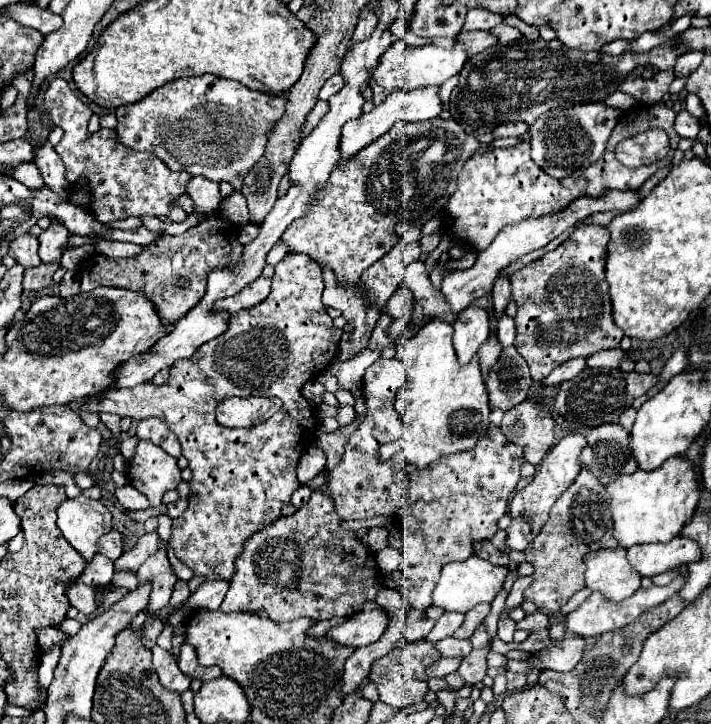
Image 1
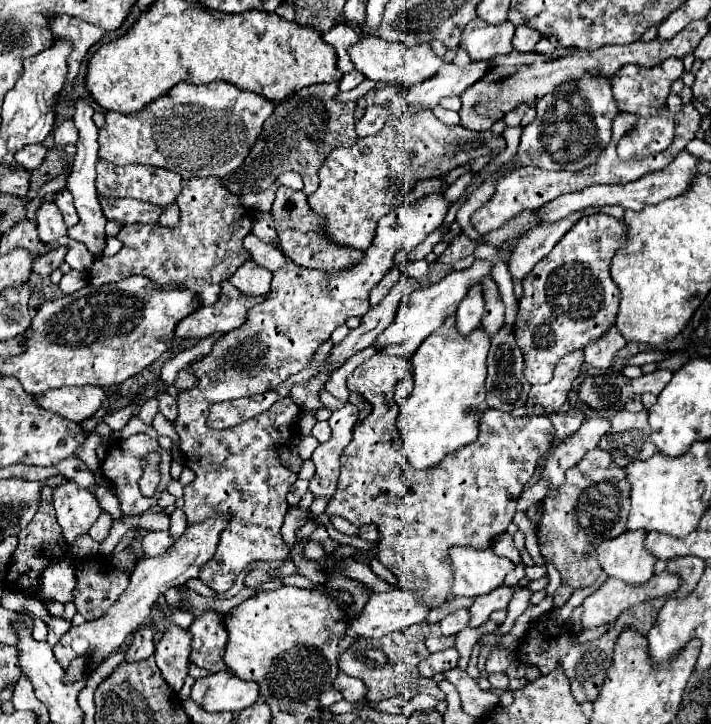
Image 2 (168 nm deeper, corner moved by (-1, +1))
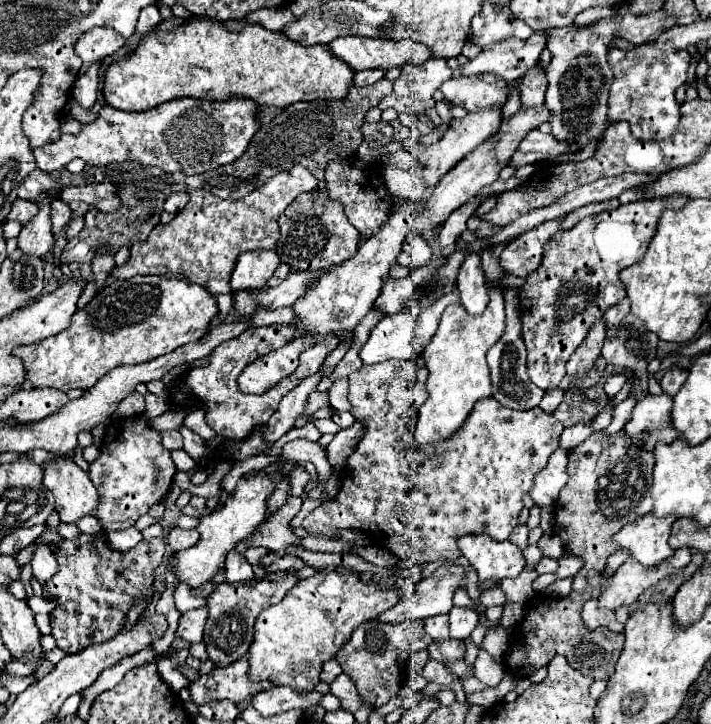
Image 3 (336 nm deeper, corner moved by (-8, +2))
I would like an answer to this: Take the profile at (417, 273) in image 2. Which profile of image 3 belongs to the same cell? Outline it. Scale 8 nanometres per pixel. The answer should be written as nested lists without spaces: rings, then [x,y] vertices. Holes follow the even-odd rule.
[[[408,235],[410,239],[404,241],[404,251],[410,255],[410,267],[424,267],[430,263],[432,249],[420,235]]]

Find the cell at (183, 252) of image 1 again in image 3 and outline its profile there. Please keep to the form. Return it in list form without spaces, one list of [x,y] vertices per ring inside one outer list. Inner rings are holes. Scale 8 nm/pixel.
[[[296,165],[290,171],[278,173],[266,185],[238,201],[218,199],[202,189],[190,189],[188,205],[170,223],[158,223],[146,241],[134,243],[130,247],[130,259],[124,265],[114,267],[110,277],[176,275],[202,285],[212,295],[230,293],[230,273],[234,271],[238,255],[254,249],[276,249],[280,237],[278,217],[300,193],[314,191],[316,187],[318,179],[302,165]]]

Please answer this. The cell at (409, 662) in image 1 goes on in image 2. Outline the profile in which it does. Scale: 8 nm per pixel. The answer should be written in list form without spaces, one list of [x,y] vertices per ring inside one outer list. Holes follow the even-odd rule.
[[[423,622],[423,624],[409,626],[407,630],[387,634],[383,638],[357,638],[353,646],[339,656],[339,670],[363,680],[369,702],[381,702],[381,700],[399,696],[407,692],[409,687],[415,694],[418,690],[416,681],[420,677],[417,666],[423,658],[429,656],[429,650],[425,648],[425,642],[423,642],[427,632],[429,632],[429,626],[427,622]]]

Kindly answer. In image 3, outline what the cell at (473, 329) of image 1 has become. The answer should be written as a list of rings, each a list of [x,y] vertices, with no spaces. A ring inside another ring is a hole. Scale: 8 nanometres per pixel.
[[[468,253],[464,259],[458,273],[458,289],[462,295],[462,307],[470,315],[482,315],[488,305],[488,285],[478,253]]]

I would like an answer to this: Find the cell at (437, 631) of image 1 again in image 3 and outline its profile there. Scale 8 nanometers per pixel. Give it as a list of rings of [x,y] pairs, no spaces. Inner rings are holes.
[[[452,607],[450,611],[450,637],[452,639],[466,639],[470,637],[472,629],[478,625],[478,613],[466,607]]]

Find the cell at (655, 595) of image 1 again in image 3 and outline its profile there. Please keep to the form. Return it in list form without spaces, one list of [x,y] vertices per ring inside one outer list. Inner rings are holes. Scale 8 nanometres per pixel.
[[[676,549],[674,555],[656,567],[644,567],[628,559],[612,577],[612,585],[598,597],[598,607],[616,611],[622,605],[632,605],[640,593],[656,585],[660,579],[684,569],[690,563],[690,549]]]

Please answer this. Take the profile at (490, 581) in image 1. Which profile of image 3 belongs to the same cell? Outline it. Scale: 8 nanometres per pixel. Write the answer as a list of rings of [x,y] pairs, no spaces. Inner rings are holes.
[[[488,535],[460,537],[458,549],[476,569],[480,583],[516,577],[526,565],[522,551],[516,545],[510,541],[494,541]]]

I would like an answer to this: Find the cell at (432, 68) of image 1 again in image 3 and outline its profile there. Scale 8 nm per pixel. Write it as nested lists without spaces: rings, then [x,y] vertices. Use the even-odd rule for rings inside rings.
[[[338,37],[328,43],[330,51],[346,61],[354,71],[362,69],[394,69],[408,63],[422,65],[432,57],[426,45],[404,39],[370,39],[370,37]]]

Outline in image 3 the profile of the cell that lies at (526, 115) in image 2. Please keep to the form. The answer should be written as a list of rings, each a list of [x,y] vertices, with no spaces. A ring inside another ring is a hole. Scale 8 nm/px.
[[[534,67],[522,77],[522,93],[520,93],[520,103],[524,109],[528,107],[538,107],[544,105],[544,91],[546,91],[546,75],[542,69]]]

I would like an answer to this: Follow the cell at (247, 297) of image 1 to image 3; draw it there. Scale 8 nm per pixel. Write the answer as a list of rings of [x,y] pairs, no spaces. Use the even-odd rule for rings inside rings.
[[[246,251],[238,257],[236,269],[232,273],[232,289],[262,289],[274,275],[280,257],[276,251]]]

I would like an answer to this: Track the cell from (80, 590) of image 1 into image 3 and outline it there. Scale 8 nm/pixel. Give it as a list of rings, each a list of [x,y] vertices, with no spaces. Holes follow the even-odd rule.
[[[40,547],[32,559],[32,571],[34,571],[34,577],[38,579],[38,583],[42,587],[46,587],[46,581],[50,577],[54,577],[54,573],[58,573],[58,561],[54,557],[54,553],[46,547]]]

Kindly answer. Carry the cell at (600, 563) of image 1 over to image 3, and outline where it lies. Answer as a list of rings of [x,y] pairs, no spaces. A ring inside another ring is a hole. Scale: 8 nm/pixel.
[[[648,513],[640,521],[634,521],[620,529],[620,533],[614,537],[614,543],[618,549],[626,549],[630,557],[636,559],[640,565],[660,565],[674,553],[668,545],[672,523],[674,517],[658,519]]]

